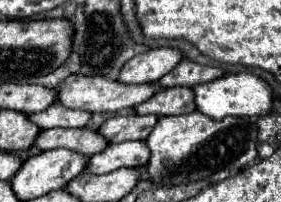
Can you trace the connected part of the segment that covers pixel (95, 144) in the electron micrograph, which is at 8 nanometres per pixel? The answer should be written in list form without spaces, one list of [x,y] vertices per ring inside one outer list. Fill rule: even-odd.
[[[52,128],[52,130],[42,130],[36,140],[34,140],[34,148],[38,148],[40,152],[46,150],[54,150],[54,148],[66,148],[72,152],[78,152],[86,158],[90,158],[94,152],[102,152],[102,148],[106,148],[106,140],[102,136],[98,136],[98,132],[94,130],[86,130],[86,128]]]

